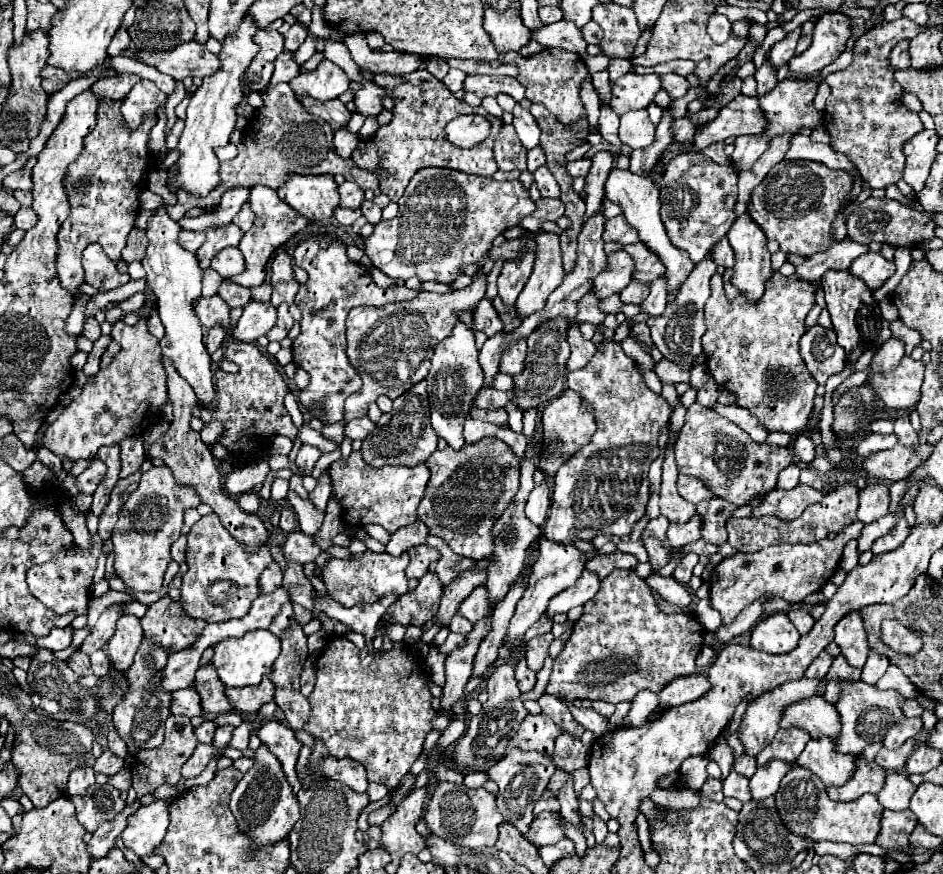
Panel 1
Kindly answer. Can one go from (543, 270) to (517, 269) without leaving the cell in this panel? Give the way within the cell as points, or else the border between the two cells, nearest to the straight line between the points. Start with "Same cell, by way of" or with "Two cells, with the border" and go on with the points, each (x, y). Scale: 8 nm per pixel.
Two cells, with the border (514, 307), (515, 302), (519, 297), (519, 294), (525, 287), (526, 281), (530, 278), (530, 273), (533, 273), (533, 266), (536, 258), (536, 253)

